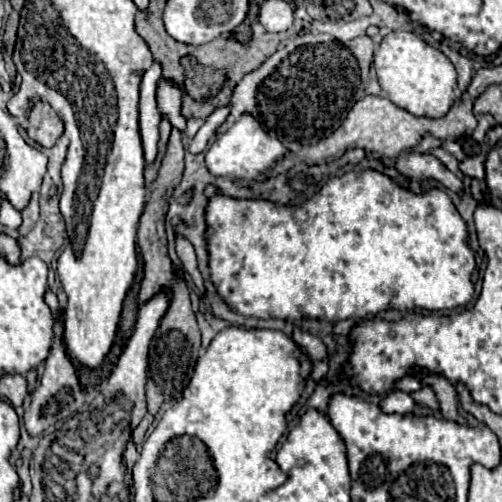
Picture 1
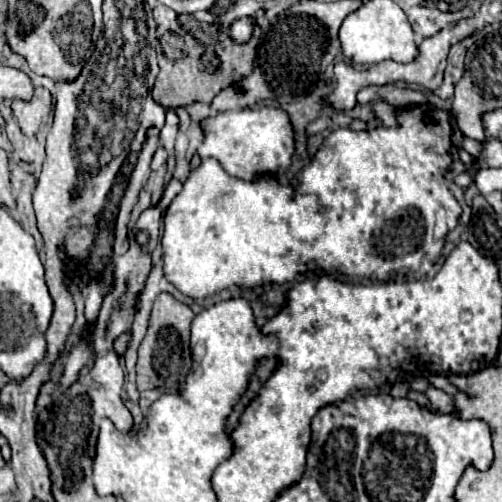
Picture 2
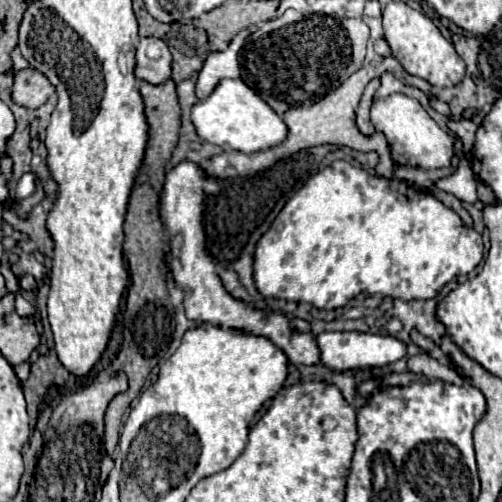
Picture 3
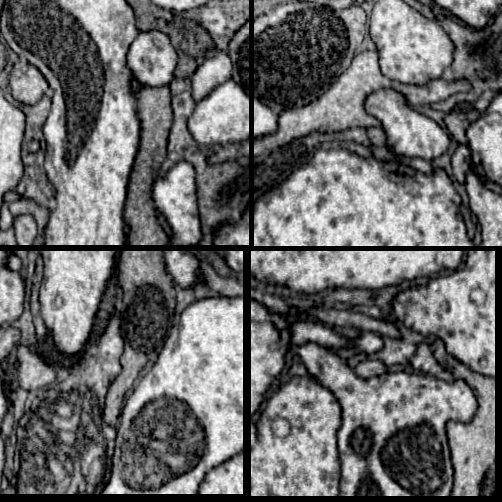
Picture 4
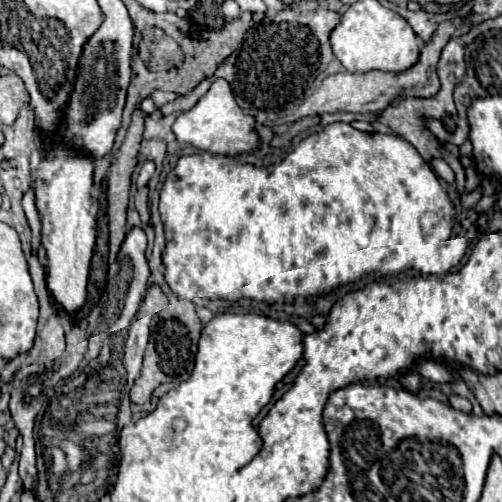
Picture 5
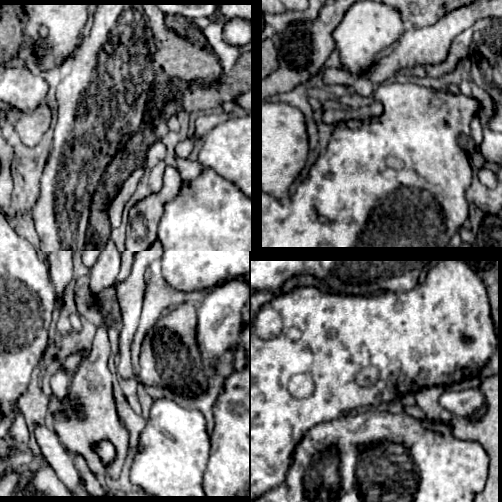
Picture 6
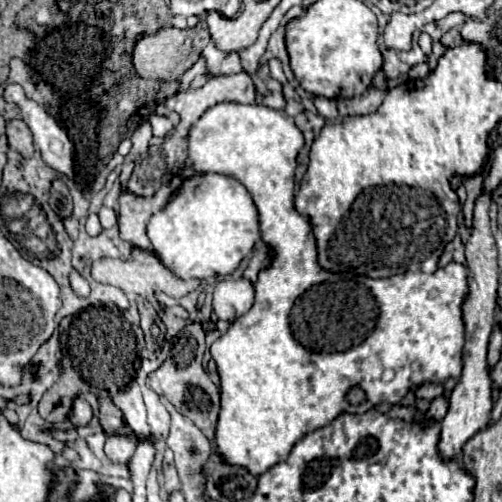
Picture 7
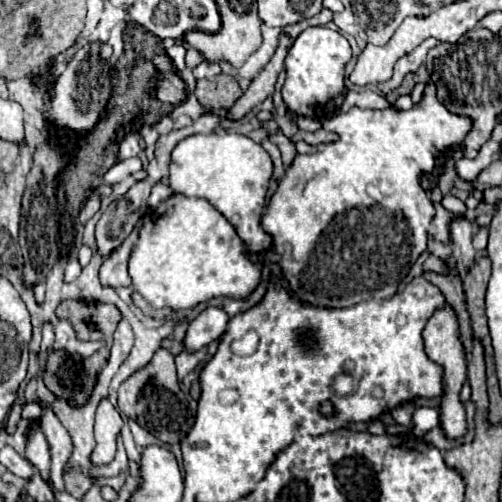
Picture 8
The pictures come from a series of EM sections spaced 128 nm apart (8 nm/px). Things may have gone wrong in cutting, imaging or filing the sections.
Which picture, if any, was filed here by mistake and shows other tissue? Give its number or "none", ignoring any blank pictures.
none

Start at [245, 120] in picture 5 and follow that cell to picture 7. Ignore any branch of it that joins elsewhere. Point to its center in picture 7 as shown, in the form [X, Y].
[272, 391]

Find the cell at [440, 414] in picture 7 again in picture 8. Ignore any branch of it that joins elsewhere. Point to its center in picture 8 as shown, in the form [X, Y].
[423, 420]

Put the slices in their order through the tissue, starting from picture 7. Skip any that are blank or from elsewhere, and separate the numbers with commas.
7, 8, 6, 2, 5, 1, 4, 3

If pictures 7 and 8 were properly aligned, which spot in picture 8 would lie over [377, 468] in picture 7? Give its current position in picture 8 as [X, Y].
[354, 490]

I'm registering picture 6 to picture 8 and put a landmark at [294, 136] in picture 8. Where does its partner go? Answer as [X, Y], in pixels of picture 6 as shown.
[333, 108]

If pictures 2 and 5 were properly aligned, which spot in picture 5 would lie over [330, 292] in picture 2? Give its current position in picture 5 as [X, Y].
[345, 301]

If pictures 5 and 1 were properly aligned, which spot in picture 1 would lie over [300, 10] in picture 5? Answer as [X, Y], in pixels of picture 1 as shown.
[334, 29]

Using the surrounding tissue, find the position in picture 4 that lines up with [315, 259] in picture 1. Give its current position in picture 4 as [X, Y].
[304, 224]

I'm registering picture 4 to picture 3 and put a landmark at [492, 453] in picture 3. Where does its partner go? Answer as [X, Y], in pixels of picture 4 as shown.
[473, 439]

